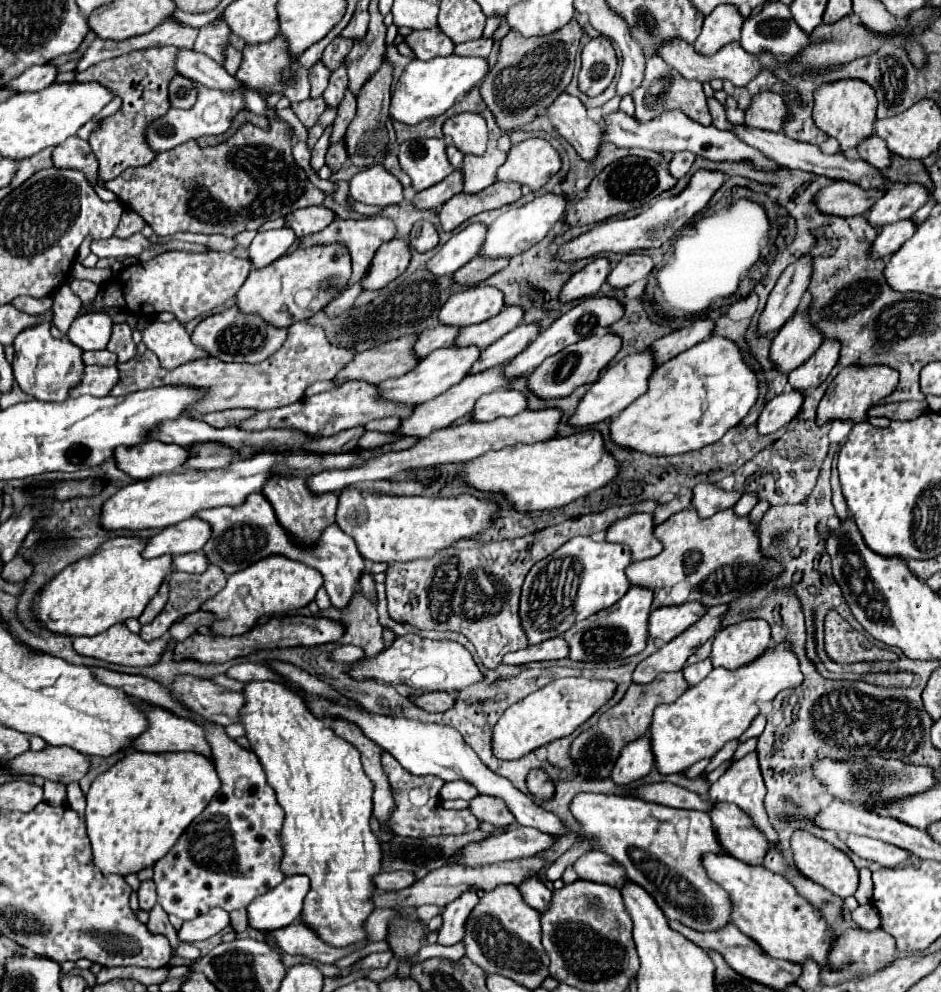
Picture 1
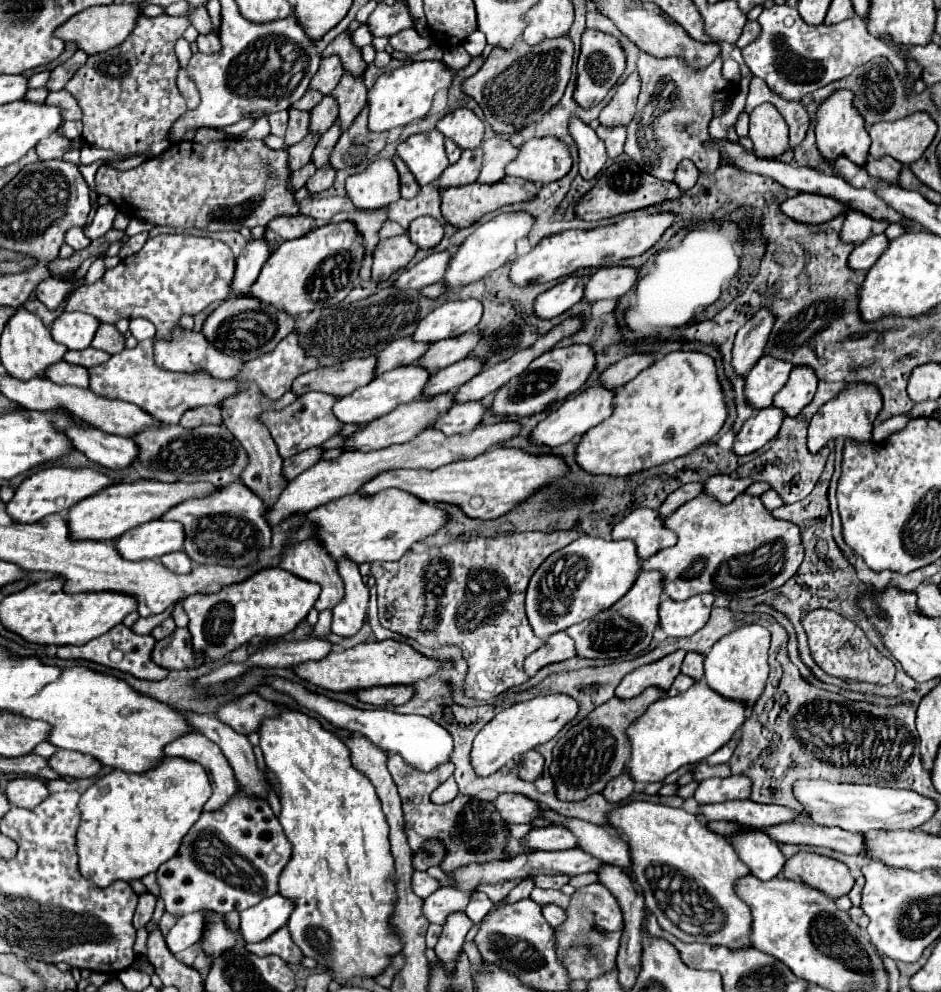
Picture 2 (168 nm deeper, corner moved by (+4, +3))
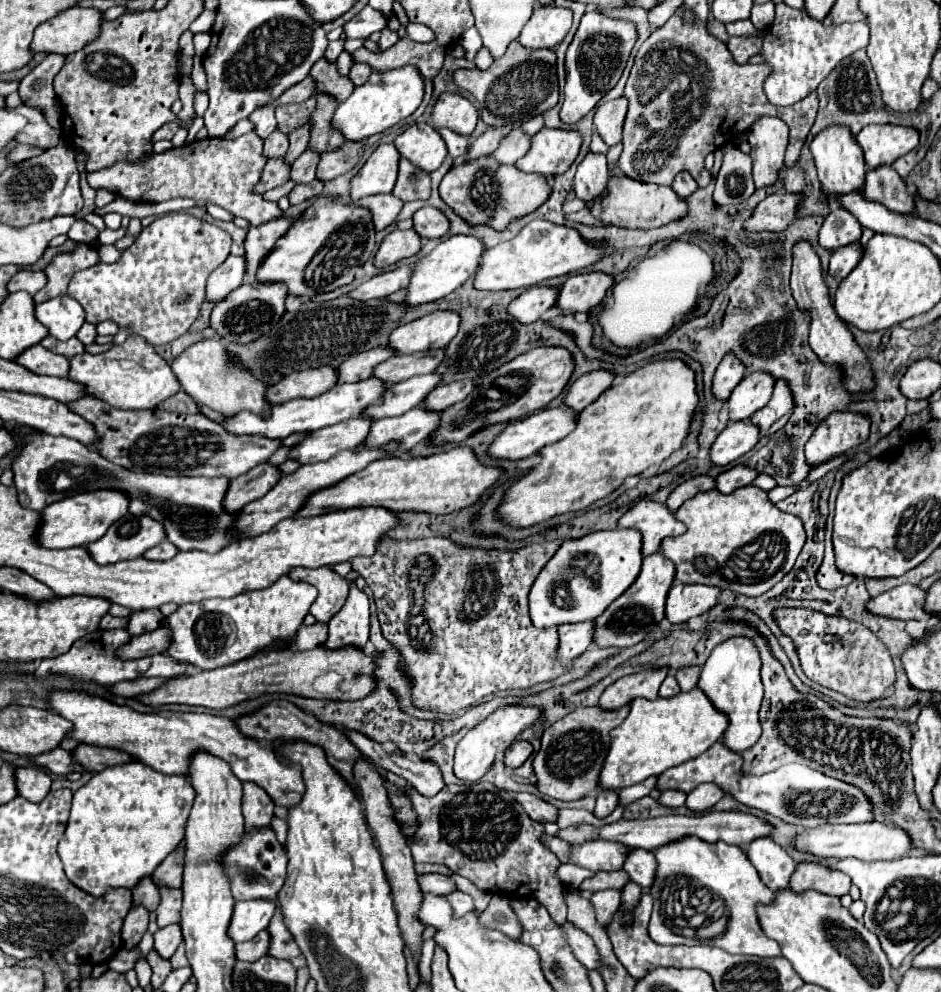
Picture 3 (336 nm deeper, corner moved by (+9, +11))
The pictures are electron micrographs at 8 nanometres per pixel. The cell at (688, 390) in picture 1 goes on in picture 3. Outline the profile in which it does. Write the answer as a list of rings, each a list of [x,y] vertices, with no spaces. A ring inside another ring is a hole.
[[[680,358],[648,362],[640,370],[628,374],[620,384],[610,386],[610,390],[606,390],[596,402],[584,408],[578,416],[576,428],[566,438],[542,448],[542,462],[506,492],[498,508],[500,518],[514,526],[530,526],[556,514],[578,512],[590,506],[594,500],[608,496],[626,476],[642,474],[648,466],[664,462],[674,450],[678,450],[690,434],[696,408],[696,374],[688,364],[684,364]]]

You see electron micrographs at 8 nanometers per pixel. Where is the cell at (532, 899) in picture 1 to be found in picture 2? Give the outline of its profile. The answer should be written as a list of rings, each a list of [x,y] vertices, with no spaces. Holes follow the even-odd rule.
[[[555,904],[543,906],[543,916],[545,916],[545,920],[547,920],[547,922],[549,922],[553,928],[561,926],[561,924],[567,920],[565,910],[563,910],[563,908],[559,908],[559,906],[555,906]]]

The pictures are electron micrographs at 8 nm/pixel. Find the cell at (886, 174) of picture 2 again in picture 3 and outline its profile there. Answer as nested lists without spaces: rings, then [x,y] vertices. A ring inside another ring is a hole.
[[[882,164],[866,172],[864,194],[868,200],[880,202],[892,212],[914,212],[914,196],[908,192],[908,186],[898,176],[898,172],[888,164]]]

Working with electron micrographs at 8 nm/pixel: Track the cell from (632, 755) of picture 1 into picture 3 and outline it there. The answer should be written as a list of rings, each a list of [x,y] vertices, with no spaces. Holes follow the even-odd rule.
[[[600,788],[598,798],[596,798],[596,810],[594,810],[594,816],[606,818],[616,806],[618,806],[618,792],[610,792],[608,788]]]

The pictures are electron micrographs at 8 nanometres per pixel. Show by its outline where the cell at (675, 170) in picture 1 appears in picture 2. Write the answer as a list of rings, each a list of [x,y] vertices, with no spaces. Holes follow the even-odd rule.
[[[683,160],[683,164],[679,164],[677,172],[675,172],[675,184],[679,186],[679,190],[689,190],[695,186],[699,178],[699,170],[695,168],[695,164],[691,164],[691,160]]]

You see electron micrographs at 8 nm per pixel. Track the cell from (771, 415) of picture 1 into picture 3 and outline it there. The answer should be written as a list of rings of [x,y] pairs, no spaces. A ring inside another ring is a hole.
[[[740,420],[738,424],[730,422],[712,444],[710,460],[716,466],[726,466],[744,456],[746,452],[750,452],[758,444],[758,440],[760,440],[758,428],[754,428],[750,420]]]

